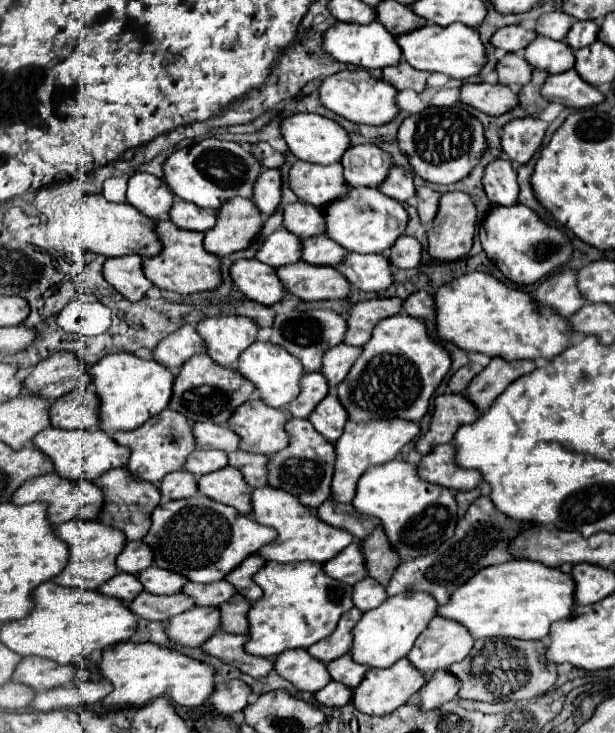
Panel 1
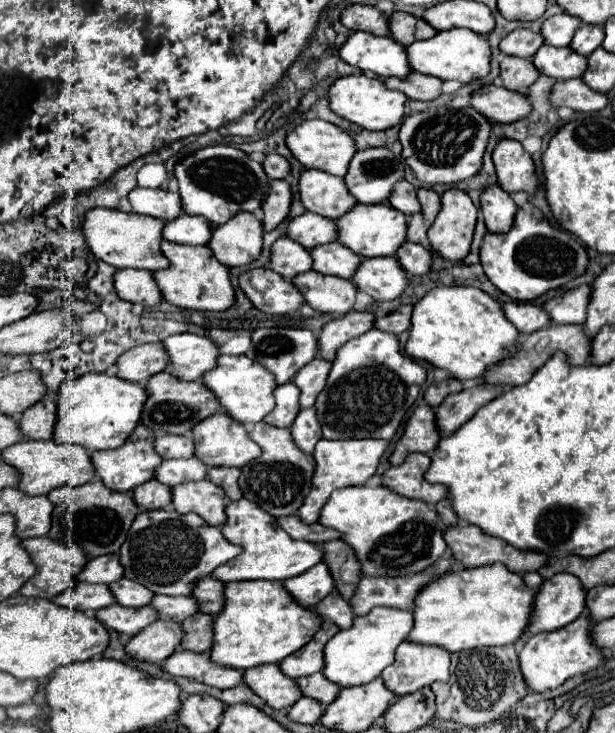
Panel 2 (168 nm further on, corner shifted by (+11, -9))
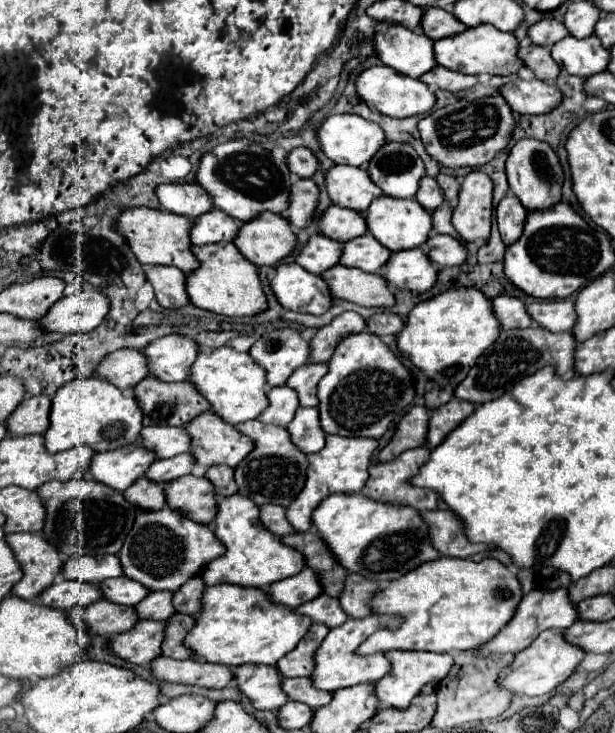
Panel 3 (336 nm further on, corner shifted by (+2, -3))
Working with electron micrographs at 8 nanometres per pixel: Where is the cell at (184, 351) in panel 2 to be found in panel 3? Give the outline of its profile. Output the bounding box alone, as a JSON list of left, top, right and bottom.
[142,334,198,382]

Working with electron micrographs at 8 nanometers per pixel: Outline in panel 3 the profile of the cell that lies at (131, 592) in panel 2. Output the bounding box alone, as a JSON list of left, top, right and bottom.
[98,576,150,606]

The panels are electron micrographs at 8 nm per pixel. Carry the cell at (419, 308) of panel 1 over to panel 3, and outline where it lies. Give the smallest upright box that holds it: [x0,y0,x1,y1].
[366,312,404,336]

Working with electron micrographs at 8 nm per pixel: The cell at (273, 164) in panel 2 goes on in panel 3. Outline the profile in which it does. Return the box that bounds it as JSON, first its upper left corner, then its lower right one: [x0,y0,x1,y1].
[288,148,320,178]

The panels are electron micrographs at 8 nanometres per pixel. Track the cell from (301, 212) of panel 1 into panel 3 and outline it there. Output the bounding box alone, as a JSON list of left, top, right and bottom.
[318,206,368,242]

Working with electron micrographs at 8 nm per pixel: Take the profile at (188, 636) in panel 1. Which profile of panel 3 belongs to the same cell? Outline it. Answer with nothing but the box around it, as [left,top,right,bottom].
[108,620,164,666]

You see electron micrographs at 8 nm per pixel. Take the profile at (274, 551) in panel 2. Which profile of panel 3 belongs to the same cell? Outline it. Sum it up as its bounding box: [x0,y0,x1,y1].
[200,494,304,588]

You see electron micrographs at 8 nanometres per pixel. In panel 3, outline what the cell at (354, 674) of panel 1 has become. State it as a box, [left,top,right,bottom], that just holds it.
[282,678,332,710]

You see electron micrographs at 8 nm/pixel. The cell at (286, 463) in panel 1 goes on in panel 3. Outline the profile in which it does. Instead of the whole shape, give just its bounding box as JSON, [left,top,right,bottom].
[234,420,306,506]

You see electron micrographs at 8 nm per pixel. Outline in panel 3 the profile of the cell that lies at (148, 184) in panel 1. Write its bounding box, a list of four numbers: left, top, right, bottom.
[156,182,214,218]

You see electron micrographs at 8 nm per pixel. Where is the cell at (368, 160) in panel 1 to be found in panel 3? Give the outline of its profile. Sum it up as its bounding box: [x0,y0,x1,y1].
[368,142,426,198]

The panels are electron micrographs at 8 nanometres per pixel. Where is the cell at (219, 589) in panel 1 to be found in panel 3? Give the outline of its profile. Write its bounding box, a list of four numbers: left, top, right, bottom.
[136,592,176,620]

